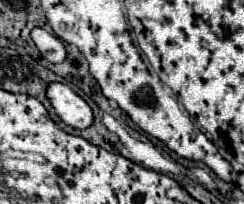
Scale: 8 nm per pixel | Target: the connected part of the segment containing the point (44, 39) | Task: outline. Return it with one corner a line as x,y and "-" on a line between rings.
32,29
32,39
46,61
62,63
66,59
66,47
56,35
52,35
44,29

